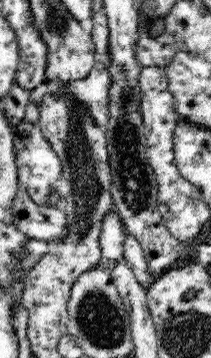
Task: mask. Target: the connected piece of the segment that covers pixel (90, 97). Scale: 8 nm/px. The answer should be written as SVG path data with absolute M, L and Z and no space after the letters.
M94 65L88 77L83 80L68 84L44 82L36 86L30 91L30 100L40 106L46 94L74 98L84 104L91 118L105 129L110 118L110 113L108 113L108 90L110 88L112 88L112 79L110 79L107 67L98 70Z

